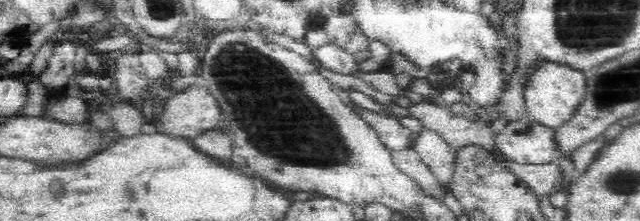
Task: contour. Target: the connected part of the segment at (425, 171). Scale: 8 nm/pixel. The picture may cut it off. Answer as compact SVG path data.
M413 148L391 152L391 158L400 173L409 175L430 196L444 199L446 192L439 189L432 172L422 163L420 156Z

